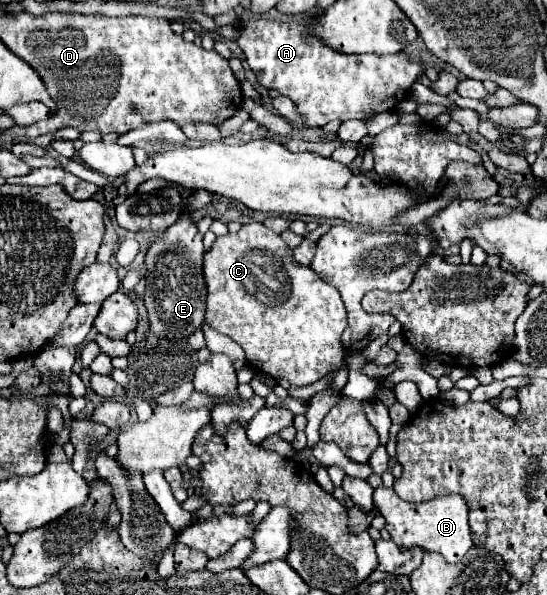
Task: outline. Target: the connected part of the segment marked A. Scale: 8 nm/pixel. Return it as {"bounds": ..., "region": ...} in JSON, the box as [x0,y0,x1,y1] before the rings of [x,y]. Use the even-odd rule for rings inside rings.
{"bounds":[236,19,424,127],"region":[[[258,19],[248,23],[240,29],[240,37],[236,39],[238,47],[244,51],[248,67],[254,71],[258,83],[266,89],[276,89],[280,95],[290,97],[298,105],[298,113],[302,113],[302,119],[310,127],[324,127],[328,121],[340,119],[370,119],[376,113],[382,111],[396,111],[400,101],[404,101],[410,95],[412,83],[418,79],[418,75],[424,73],[424,67],[420,63],[408,61],[404,53],[394,55],[342,55],[318,39],[308,41],[308,29],[312,29],[310,19],[282,19],[282,21],[270,21],[270,19]]]}

